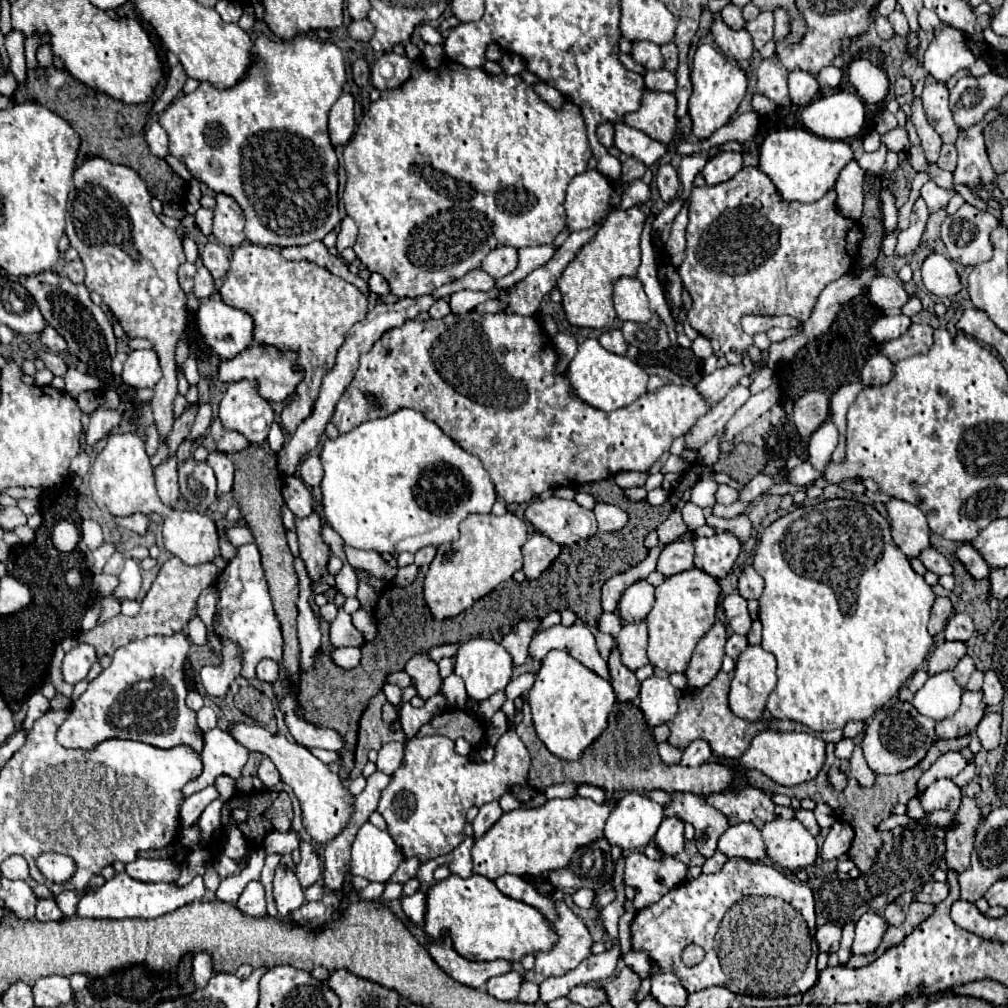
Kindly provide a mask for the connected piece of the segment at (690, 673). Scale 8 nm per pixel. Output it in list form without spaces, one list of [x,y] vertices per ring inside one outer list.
[[[716,622],[702,636],[702,640],[698,642],[694,656],[688,664],[688,670],[686,670],[688,686],[702,688],[720,672],[726,638],[728,638],[728,634],[726,634],[726,626],[722,622]]]

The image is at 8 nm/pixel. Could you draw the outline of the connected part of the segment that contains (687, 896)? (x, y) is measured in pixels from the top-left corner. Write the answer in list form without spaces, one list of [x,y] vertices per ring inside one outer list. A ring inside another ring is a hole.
[[[730,858],[726,862],[726,866],[716,872],[716,874],[700,874],[698,878],[690,880],[690,882],[684,882],[680,886],[676,886],[676,890],[670,890],[660,902],[652,904],[652,906],[646,906],[644,910],[638,910],[638,914],[634,916],[634,922],[632,922],[632,948],[634,950],[646,950],[652,960],[656,964],[660,964],[660,972],[668,972],[672,970],[680,982],[684,982],[684,988],[688,992],[698,992],[698,990],[704,990],[704,988],[710,988],[710,986],[726,986],[728,990],[736,992],[736,994],[748,994],[748,996],[766,996],[766,998],[782,998],[782,996],[794,996],[794,994],[804,994],[806,990],[810,990],[816,980],[818,980],[818,970],[816,970],[816,956],[818,956],[818,942],[814,938],[816,934],[816,914],[814,914],[814,896],[812,896],[812,890],[804,884],[804,882],[792,882],[788,880],[784,874],[780,874],[774,866],[768,866],[768,864],[756,864],[756,862],[748,862],[744,858]],[[688,944],[698,944],[706,950],[706,958],[700,962],[700,966],[686,966],[682,962],[682,950],[688,946]]]

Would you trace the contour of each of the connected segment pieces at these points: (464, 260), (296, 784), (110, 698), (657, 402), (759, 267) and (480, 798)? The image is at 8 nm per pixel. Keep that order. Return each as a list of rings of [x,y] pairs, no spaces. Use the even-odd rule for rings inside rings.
[[[444,60],[438,70],[426,70],[422,62],[414,62],[410,78],[400,88],[382,92],[380,100],[370,104],[360,120],[358,130],[344,146],[343,158],[348,182],[346,182],[342,200],[348,216],[352,216],[352,220],[358,226],[358,238],[354,244],[354,252],[358,260],[370,272],[378,272],[388,280],[390,294],[398,298],[418,298],[418,296],[430,294],[432,290],[444,284],[450,284],[466,276],[470,270],[480,268],[484,256],[496,246],[513,246],[519,249],[526,246],[552,244],[554,238],[566,226],[566,212],[562,206],[566,198],[566,188],[574,176],[580,176],[586,172],[588,160],[592,158],[592,150],[586,138],[584,116],[580,112],[580,106],[576,106],[574,102],[566,100],[562,108],[552,108],[550,104],[540,100],[540,96],[532,90],[532,86],[528,86],[520,76],[508,76],[508,74],[492,76],[492,74],[486,74],[482,68],[470,70],[456,62]]]
[[[234,722],[234,724],[230,724],[228,732],[232,734],[232,738],[236,742],[240,742],[250,752],[260,752],[274,762],[274,766],[280,772],[282,782],[294,790],[294,794],[300,802],[302,824],[304,824],[306,832],[310,834],[310,838],[314,840],[314,844],[324,846],[326,842],[330,842],[338,834],[342,834],[342,830],[348,826],[348,822],[352,818],[356,798],[350,794],[348,786],[340,780],[340,776],[330,770],[328,764],[324,764],[322,760],[312,756],[308,748],[296,744],[294,740],[288,740],[286,736],[270,734],[260,724],[248,726],[244,722]]]
[[[176,632],[172,636],[148,636],[118,648],[112,656],[112,664],[88,684],[80,698],[72,700],[70,716],[56,732],[58,744],[64,748],[92,750],[110,738],[128,738],[158,748],[186,744],[200,752],[202,734],[196,726],[196,712],[184,704],[188,694],[184,662],[190,644],[186,632]]]
[[[476,310],[472,312],[466,312],[466,314],[448,314],[446,318],[440,318],[440,320],[426,320],[426,322],[418,322],[418,320],[406,320],[404,326],[398,326],[398,328],[390,328],[388,332],[382,334],[380,340],[374,342],[372,350],[362,354],[360,356],[360,366],[354,374],[354,380],[352,384],[346,388],[346,392],[342,394],[342,398],[338,400],[336,404],[336,412],[334,412],[334,418],[332,418],[332,424],[338,428],[340,434],[344,432],[350,432],[354,430],[356,426],[360,426],[362,422],[368,422],[368,420],[374,420],[374,418],[384,418],[384,416],[390,416],[394,412],[398,412],[400,408],[414,408],[414,410],[420,410],[426,418],[432,418],[452,440],[456,440],[464,450],[468,450],[470,454],[476,454],[486,472],[490,474],[492,478],[492,484],[496,488],[496,494],[506,500],[508,504],[516,502],[516,504],[522,504],[522,502],[532,502],[538,494],[542,494],[544,490],[548,488],[558,488],[558,486],[570,486],[570,488],[576,488],[576,486],[582,486],[586,482],[596,482],[596,480],[604,480],[608,476],[614,476],[622,470],[650,470],[658,460],[660,456],[670,448],[672,440],[680,434],[686,434],[692,424],[704,416],[710,406],[700,398],[700,394],[692,388],[692,386],[664,386],[662,390],[658,392],[648,392],[644,396],[640,396],[636,402],[632,402],[630,406],[624,406],[624,408],[618,408],[614,412],[602,412],[598,408],[592,408],[590,404],[582,402],[576,394],[574,394],[574,388],[570,386],[570,380],[568,380],[568,372],[564,374],[558,374],[556,372],[556,364],[558,364],[560,356],[558,352],[554,350],[552,346],[552,340],[550,336],[546,334],[540,318],[532,318],[532,316],[518,316],[518,314],[506,314],[506,312],[498,312],[498,314],[480,314]],[[364,394],[376,394],[382,398],[382,408],[372,408],[366,400],[364,400]]]
[[[756,166],[742,168],[730,180],[714,186],[694,186],[688,198],[688,220],[686,258],[678,268],[682,284],[694,300],[688,322],[698,334],[720,342],[720,349],[715,353],[718,358],[730,350],[745,353],[750,349],[753,338],[741,329],[740,318],[746,314],[764,316],[764,298],[770,298],[770,316],[774,314],[772,304],[782,304],[782,314],[806,322],[814,312],[820,292],[850,270],[864,238],[862,226],[838,212],[834,190],[812,204],[788,202],[780,196],[774,182]]]
[[[512,728],[506,730],[498,740],[496,756],[492,762],[474,762],[468,756],[458,756],[454,752],[454,742],[444,736],[412,738],[410,742],[406,742],[404,764],[392,774],[392,782],[382,792],[378,812],[384,816],[388,824],[388,834],[392,836],[404,858],[418,858],[420,862],[426,862],[452,852],[464,840],[464,822],[468,808],[498,800],[502,794],[506,794],[508,786],[512,784],[526,784],[524,774],[528,774],[528,766],[528,748]]]

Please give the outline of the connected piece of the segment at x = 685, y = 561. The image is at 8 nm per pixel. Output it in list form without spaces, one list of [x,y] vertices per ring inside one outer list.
[[[692,532],[690,538],[678,538],[662,550],[658,558],[658,570],[664,576],[672,576],[694,566],[694,538],[696,534]]]

